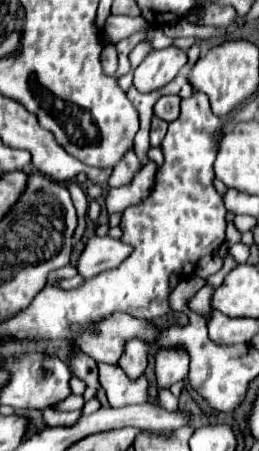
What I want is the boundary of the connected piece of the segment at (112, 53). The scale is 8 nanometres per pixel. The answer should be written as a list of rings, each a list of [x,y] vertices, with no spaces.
[[[112,44],[102,50],[102,58],[100,58],[100,60],[102,60],[102,70],[104,70],[104,74],[106,74],[106,76],[114,76],[116,68],[118,68],[118,54],[116,54],[116,50],[114,50]]]

